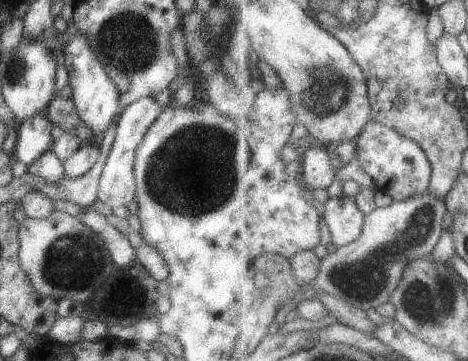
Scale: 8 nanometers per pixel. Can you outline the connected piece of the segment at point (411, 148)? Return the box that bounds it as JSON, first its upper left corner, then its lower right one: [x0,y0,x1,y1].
[357,118,434,201]

